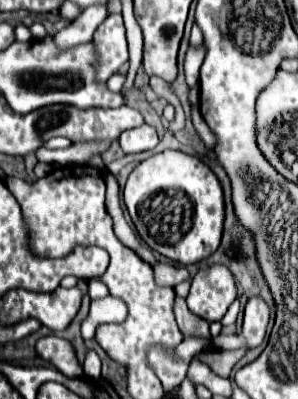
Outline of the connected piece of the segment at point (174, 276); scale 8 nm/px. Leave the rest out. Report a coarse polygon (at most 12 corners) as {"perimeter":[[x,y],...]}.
{"perimeter":[[158,261],[152,267],[159,286],[174,288],[190,278],[186,266]]}

